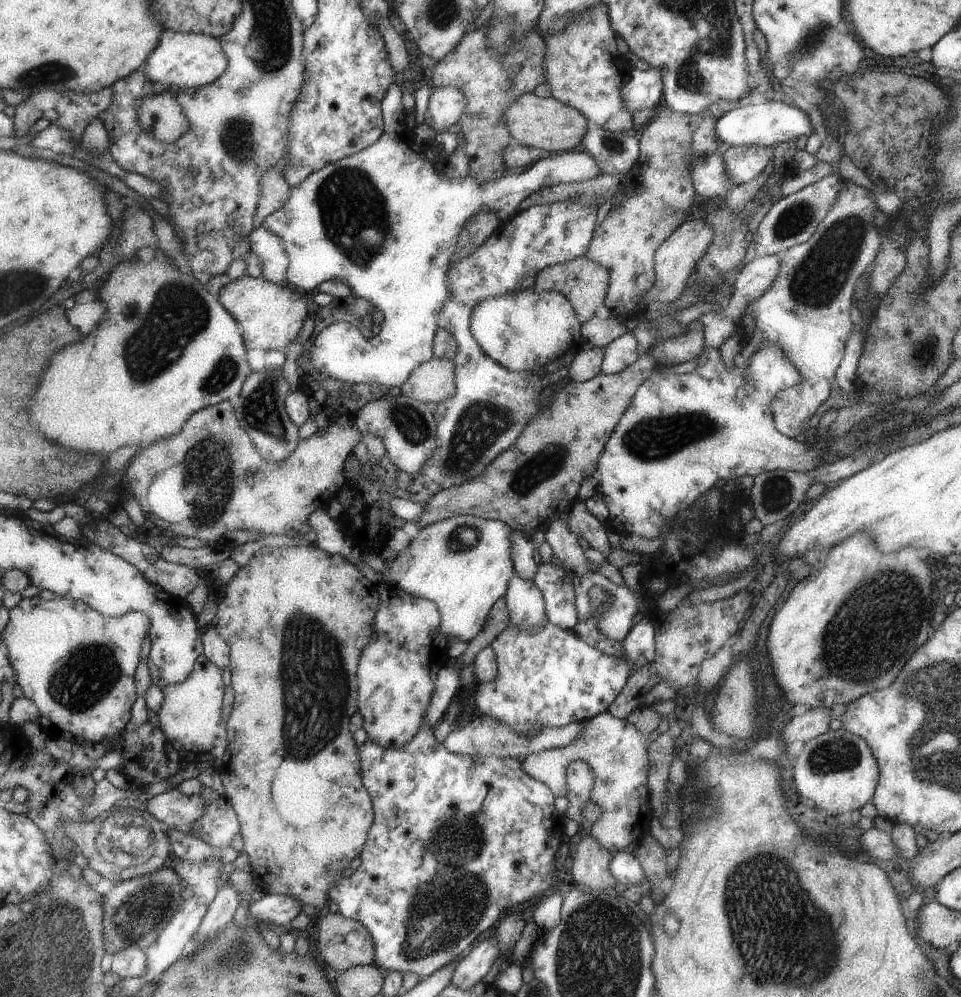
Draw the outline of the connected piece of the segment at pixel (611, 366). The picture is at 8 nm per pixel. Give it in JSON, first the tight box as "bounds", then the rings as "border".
{"bounds":[599,330,639,373],"border":[[[629,330],[603,347],[603,360],[599,366],[600,373],[617,373],[629,366],[639,355],[635,336]]]}

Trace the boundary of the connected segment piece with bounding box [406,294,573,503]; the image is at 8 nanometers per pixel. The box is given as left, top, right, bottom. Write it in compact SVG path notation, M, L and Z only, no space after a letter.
M450 294L438 313L438 328L447 329L458 344L454 364L453 396L437 403L436 451L425 461L424 467L409 476L411 484L406 488L409 501L427 503L436 492L458 486L479 475L500 453L511 447L526 423L533 419L542 407L549 407L553 392L573 382L568 376L568 366L537 378L510 371L494 361L474 339L468 327L472 308L455 302Z

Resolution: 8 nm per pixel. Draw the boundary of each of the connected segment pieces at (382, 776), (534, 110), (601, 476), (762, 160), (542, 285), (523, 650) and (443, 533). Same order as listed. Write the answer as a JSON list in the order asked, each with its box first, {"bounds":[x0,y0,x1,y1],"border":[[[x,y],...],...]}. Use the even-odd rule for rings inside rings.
[{"bounds":[328,659,564,979],"border":[[[449,659],[437,675],[437,680],[433,687],[433,692],[429,699],[429,704],[425,708],[425,716],[421,718],[421,724],[407,744],[400,749],[386,749],[378,744],[372,743],[369,739],[357,745],[357,754],[360,761],[360,779],[364,781],[365,788],[372,799],[372,824],[369,827],[367,838],[365,839],[363,850],[360,852],[359,866],[355,868],[349,878],[341,877],[332,883],[328,892],[328,902],[336,904],[337,910],[345,918],[360,922],[372,936],[374,942],[373,960],[375,964],[384,970],[413,972],[420,979],[425,978],[435,972],[438,968],[444,967],[453,958],[458,958],[459,954],[471,944],[485,928],[489,928],[503,912],[513,910],[515,904],[527,902],[537,894],[543,894],[557,876],[553,876],[553,860],[555,860],[555,850],[561,844],[564,836],[562,824],[563,815],[555,812],[553,808],[553,792],[548,785],[536,781],[533,777],[523,772],[520,760],[500,759],[496,756],[465,756],[452,753],[435,741],[433,729],[437,725],[437,720],[442,718],[447,706],[451,702],[451,696],[460,686],[460,670],[456,665],[456,660]]]},{"bounds":[504,92,589,154],"border":[[[533,92],[519,95],[507,106],[504,110],[504,123],[511,141],[530,147],[537,154],[576,150],[589,126],[584,115],[576,108],[563,104],[551,96],[538,97]]]},{"bounds":[595,341,820,538],"border":[[[766,341],[763,347],[745,364],[745,372],[741,372],[737,367],[727,368],[727,366],[724,366],[718,355],[718,350],[709,346],[704,346],[702,353],[695,359],[695,362],[697,366],[690,374],[661,374],[659,371],[653,372],[633,392],[633,396],[629,400],[629,406],[621,414],[619,422],[613,427],[611,434],[608,436],[608,442],[604,444],[604,450],[596,460],[595,470],[595,478],[598,481],[595,492],[599,492],[601,500],[608,506],[608,512],[611,514],[605,523],[607,530],[614,530],[620,534],[633,534],[641,538],[655,538],[655,536],[659,535],[661,528],[668,528],[667,520],[669,518],[673,518],[678,510],[692,506],[695,500],[707,491],[708,488],[719,484],[719,478],[723,478],[723,483],[725,483],[725,481],[733,478],[733,476],[735,478],[743,475],[754,477],[755,475],[759,475],[760,472],[772,471],[773,469],[801,472],[817,468],[820,460],[815,455],[810,441],[800,442],[797,439],[786,437],[780,432],[777,432],[772,421],[772,413],[769,408],[771,399],[776,395],[777,391],[796,385],[800,381],[800,373],[791,361],[784,356],[784,353],[779,347]]]},{"bounds":[721,144,771,188],"border":[[[757,144],[733,145],[721,155],[725,172],[733,188],[742,182],[754,179],[762,172],[771,155],[771,149],[757,146]]]},{"bounds":[531,258,608,323],"border":[[[585,258],[573,259],[564,263],[557,263],[551,267],[545,267],[536,276],[531,289],[533,292],[555,291],[562,294],[575,309],[577,320],[584,323],[593,318],[595,308],[604,302],[604,296],[608,288],[608,271],[600,264]]]},{"bounds":[475,615,655,734],"border":[[[649,615],[644,616],[620,642],[624,655],[614,657],[594,649],[576,637],[573,630],[557,628],[547,621],[533,629],[509,624],[489,644],[498,669],[492,681],[478,684],[475,714],[490,716],[523,734],[537,727],[586,722],[607,710],[636,667],[642,669],[654,660],[655,634]]]},{"bounds":[381,515,515,642],"border":[[[455,515],[418,530],[417,536],[410,540],[407,550],[397,553],[393,562],[386,562],[389,570],[383,572],[385,580],[381,583],[395,584],[401,591],[411,596],[423,597],[436,604],[441,616],[440,631],[442,635],[460,638],[469,642],[479,634],[487,620],[492,604],[504,596],[515,570],[510,557],[511,526],[495,519],[482,519],[475,515]]]}]

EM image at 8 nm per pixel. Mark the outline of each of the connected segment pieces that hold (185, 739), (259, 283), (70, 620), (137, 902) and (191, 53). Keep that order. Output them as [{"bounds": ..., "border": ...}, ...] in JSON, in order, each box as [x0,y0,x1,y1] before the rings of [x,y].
[{"bounds":[155,655,226,757],"border":[[[201,655],[195,660],[191,674],[183,683],[161,689],[164,697],[155,714],[160,723],[160,732],[169,740],[169,750],[193,752],[196,757],[209,752],[220,756],[224,751],[226,724],[221,722],[221,698],[225,694],[225,686],[220,671]]]},{"bounds":[219,277,307,350],"border":[[[238,277],[222,286],[219,294],[226,312],[241,325],[245,348],[284,350],[289,342],[295,340],[303,318],[307,317],[307,304],[299,292],[291,292],[289,287],[279,286],[261,277]]]},{"bounds":[3,597,150,744],"border":[[[22,597],[10,612],[10,621],[3,632],[8,655],[17,673],[16,682],[23,694],[31,697],[40,708],[39,724],[48,738],[70,738],[80,744],[109,743],[121,736],[129,720],[131,704],[135,702],[133,672],[139,660],[139,644],[150,628],[150,616],[145,611],[129,611],[122,617],[108,617],[89,604],[66,597],[43,600]]]},{"bounds":[102,862,187,956],"border":[[[169,862],[153,872],[117,882],[103,895],[102,900],[107,908],[104,935],[107,941],[111,940],[108,956],[115,955],[127,945],[135,945],[144,952],[150,944],[155,943],[170,916],[184,904],[181,896],[184,888],[187,888],[185,880],[171,868]]]},{"bounds":[141,29,228,90],"border":[[[164,29],[159,36],[159,43],[144,60],[141,70],[151,82],[175,90],[213,83],[227,66],[228,60],[218,39],[201,33],[178,33]]]}]

